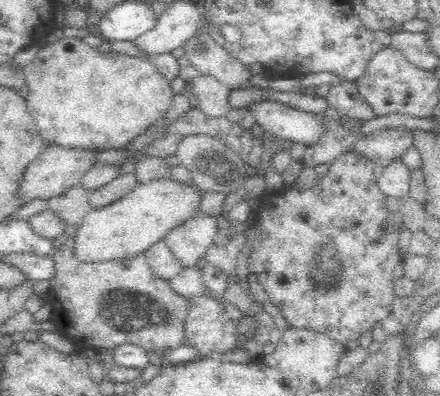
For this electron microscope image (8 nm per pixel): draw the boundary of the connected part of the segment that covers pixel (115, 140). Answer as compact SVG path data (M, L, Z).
M64 37L56 42L46 42L36 58L23 68L24 84L29 94L28 112L46 144L71 150L96 151L127 150L128 144L149 126L154 125L170 111L175 92L168 79L156 68L152 58L130 56L110 50L101 52L76 37Z

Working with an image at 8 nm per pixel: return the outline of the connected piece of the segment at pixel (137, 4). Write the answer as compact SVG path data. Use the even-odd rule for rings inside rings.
M124 1L109 8L102 16L99 29L114 41L132 41L156 24L157 14L145 1Z

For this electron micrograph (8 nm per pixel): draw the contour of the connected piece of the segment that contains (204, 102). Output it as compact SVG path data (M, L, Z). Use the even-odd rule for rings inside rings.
M212 75L196 77L192 81L192 95L198 98L197 110L208 118L227 117L231 112L229 94L231 89Z

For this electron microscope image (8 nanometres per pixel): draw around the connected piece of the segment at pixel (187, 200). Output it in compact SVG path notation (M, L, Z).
M160 178L139 183L124 197L112 204L88 211L75 233L76 257L86 263L100 263L109 259L126 261L143 254L158 241L164 240L172 229L191 220L201 212L202 197L208 194L196 184L180 184Z

